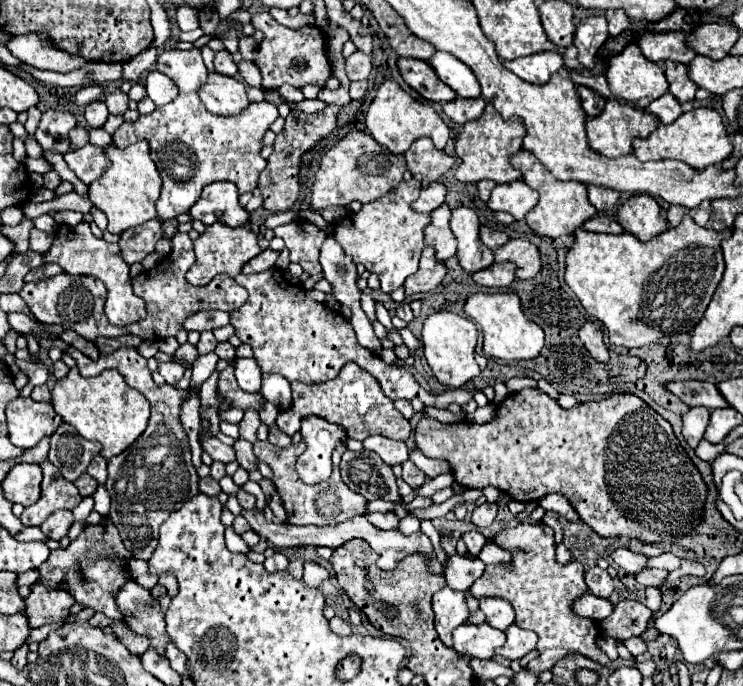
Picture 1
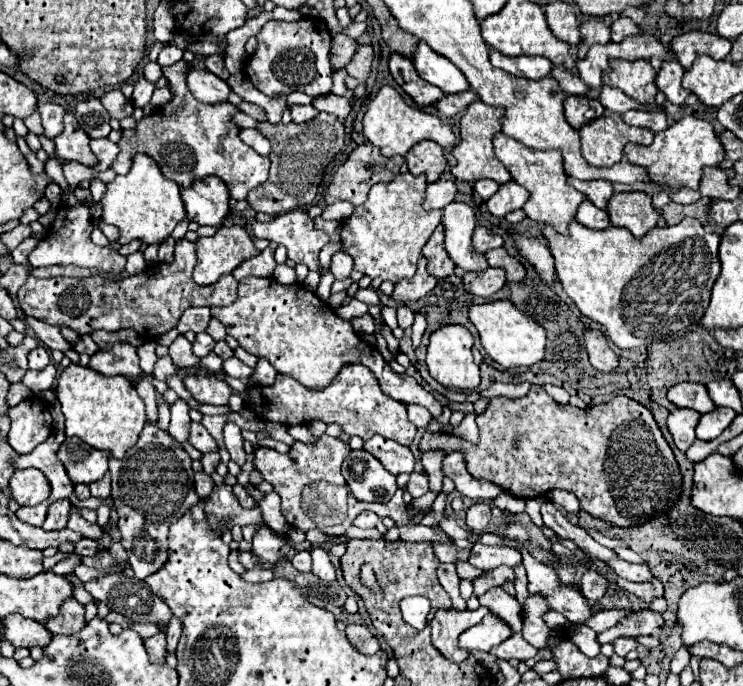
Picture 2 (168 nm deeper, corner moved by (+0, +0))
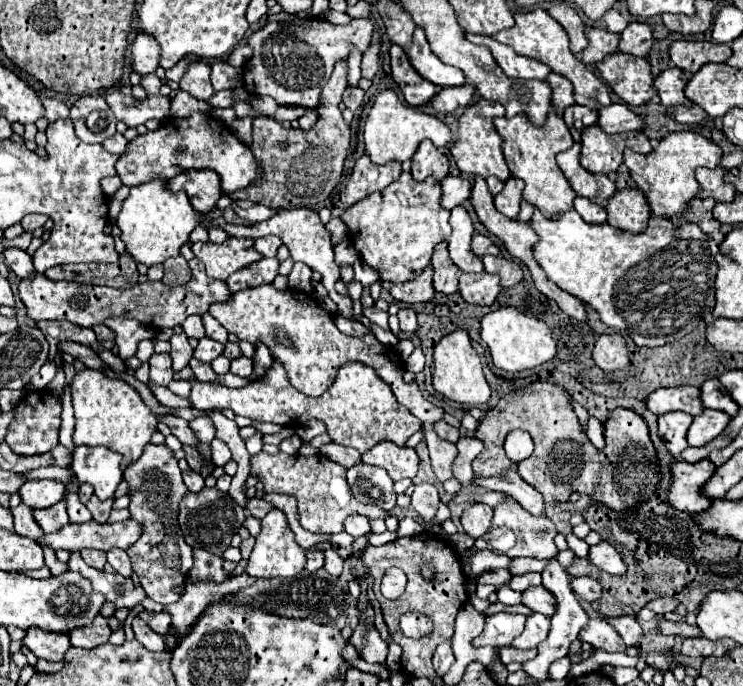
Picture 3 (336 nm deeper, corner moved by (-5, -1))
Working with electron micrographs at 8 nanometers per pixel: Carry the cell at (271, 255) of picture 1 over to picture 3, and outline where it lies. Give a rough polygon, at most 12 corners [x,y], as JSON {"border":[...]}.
{"border":[[261,259],[227,277],[231,293],[273,283],[279,261]]}

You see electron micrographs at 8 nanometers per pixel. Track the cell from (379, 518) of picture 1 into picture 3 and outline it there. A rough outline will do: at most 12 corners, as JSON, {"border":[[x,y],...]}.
{"border":[[363,515],[347,517],[345,533],[361,537],[371,531],[369,519]]}

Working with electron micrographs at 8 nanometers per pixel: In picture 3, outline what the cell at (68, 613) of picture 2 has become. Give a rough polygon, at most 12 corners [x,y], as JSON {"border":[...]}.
{"border":[[105,617],[69,633],[71,645],[95,649],[109,641]]}

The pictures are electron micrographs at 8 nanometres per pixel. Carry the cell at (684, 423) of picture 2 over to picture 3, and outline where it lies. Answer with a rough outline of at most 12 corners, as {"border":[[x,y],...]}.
{"border":[[687,413],[657,417],[659,437],[667,451],[679,457],[687,447]]}

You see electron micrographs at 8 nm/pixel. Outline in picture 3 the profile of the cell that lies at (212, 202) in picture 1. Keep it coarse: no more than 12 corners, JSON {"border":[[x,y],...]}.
{"border":[[185,169],[167,181],[171,191],[187,193],[199,213],[207,213],[221,197],[217,173]]}

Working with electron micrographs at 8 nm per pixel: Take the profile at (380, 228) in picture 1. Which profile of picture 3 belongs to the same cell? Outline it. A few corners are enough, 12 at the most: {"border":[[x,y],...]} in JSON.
{"border":[[411,173],[343,211],[383,281],[421,275],[448,240],[441,183]]}

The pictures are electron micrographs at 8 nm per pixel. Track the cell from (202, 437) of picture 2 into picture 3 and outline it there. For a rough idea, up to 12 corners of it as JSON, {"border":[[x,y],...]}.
{"border":[[165,415],[159,419],[183,445],[197,445],[185,419]]}

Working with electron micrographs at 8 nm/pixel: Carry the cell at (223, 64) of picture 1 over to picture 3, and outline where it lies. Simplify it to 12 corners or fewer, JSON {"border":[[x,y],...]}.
{"border":[[223,59],[211,65],[215,91],[241,87],[241,69]]}

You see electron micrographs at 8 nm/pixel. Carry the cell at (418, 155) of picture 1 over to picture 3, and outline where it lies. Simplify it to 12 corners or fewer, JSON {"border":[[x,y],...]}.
{"border":[[429,139],[411,157],[417,181],[445,179],[449,159]]}

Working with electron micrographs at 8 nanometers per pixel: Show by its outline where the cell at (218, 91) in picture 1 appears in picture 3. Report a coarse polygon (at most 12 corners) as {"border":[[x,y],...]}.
{"border":[[205,61],[189,63],[181,91],[207,101],[215,93]]}

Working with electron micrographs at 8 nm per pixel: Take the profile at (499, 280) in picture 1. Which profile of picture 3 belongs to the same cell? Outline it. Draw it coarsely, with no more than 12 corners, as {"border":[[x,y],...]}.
{"border":[[461,273],[459,293],[471,305],[493,305],[501,287],[489,273]]}

